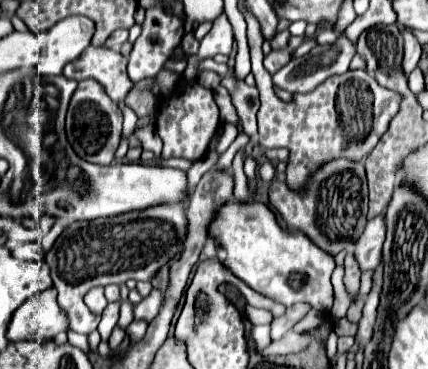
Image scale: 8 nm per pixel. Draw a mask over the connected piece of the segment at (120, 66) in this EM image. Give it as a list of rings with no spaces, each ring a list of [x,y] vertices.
[[[88,47],[82,55],[64,67],[64,75],[74,81],[96,79],[108,93],[108,97],[118,103],[132,89],[132,81],[127,73],[128,58],[108,47]]]

